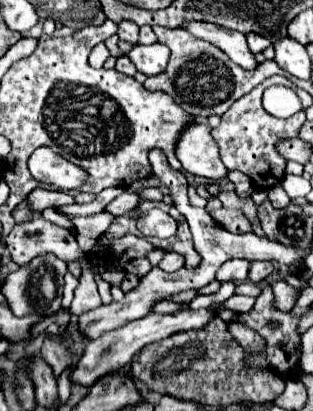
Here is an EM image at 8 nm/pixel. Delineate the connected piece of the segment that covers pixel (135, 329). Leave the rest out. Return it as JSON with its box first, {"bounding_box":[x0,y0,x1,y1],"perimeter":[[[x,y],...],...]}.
{"bounding_box":[70,309,218,387],"perimeter":[[[198,309],[198,311],[178,311],[178,313],[172,313],[172,315],[158,315],[158,313],[148,313],[146,317],[138,319],[138,321],[132,321],[120,329],[114,329],[110,333],[104,333],[102,337],[94,339],[88,343],[84,355],[80,357],[76,369],[72,371],[70,379],[80,383],[80,385],[86,385],[90,387],[98,377],[102,375],[108,375],[108,373],[116,373],[120,369],[124,369],[132,357],[144,347],[144,345],[150,345],[150,343],[156,343],[156,341],[162,341],[174,333],[180,333],[180,331],[188,331],[188,329],[204,329],[214,317],[218,317],[218,311],[216,309]]]}

